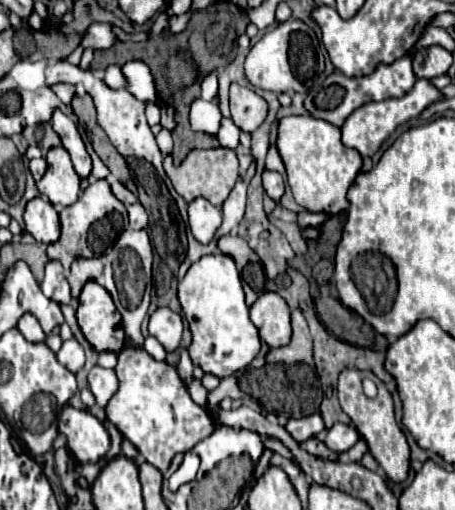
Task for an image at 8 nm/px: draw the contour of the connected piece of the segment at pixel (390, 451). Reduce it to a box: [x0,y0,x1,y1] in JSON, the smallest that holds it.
[339,369,411,483]

